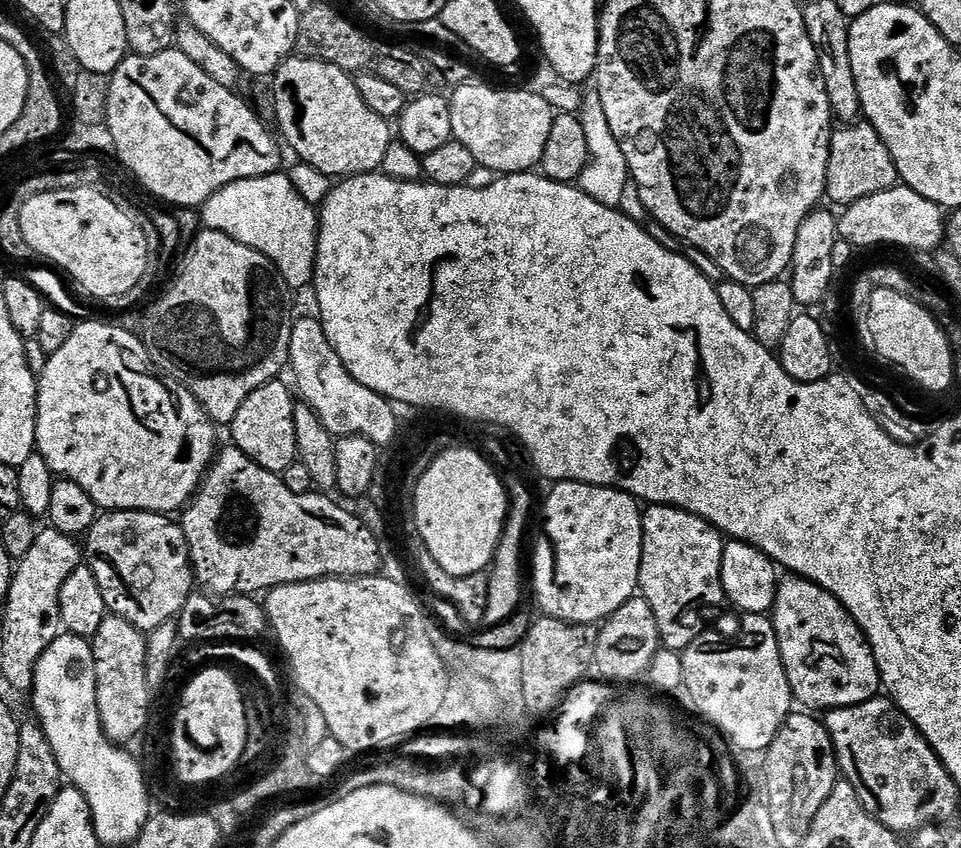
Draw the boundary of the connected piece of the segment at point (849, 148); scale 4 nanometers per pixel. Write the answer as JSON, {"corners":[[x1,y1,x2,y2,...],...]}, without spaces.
{"corners":[[860,118,855,122,841,123,831,133,824,187,827,199,832,199,834,203,840,204,839,206,847,206,862,198,870,198,870,194,895,188,897,184,894,158,890,158,886,142,882,142,878,130,873,124,868,123,867,119]]}

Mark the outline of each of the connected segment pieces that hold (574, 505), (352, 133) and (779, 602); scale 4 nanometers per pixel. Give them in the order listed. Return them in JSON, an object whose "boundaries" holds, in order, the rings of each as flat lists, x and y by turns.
{"boundaries":[[[562,480,551,485,552,493,549,494,548,497,544,500,544,521,540,524,540,529,536,532,536,553,532,556,532,576,530,572,530,584,536,587,536,600,540,603,540,612,546,616,553,616,554,618,558,618,559,620,565,620,566,622,570,622,571,624,594,624,599,625,601,622,608,619,609,616,614,614,614,610,618,610,618,606,622,606,627,602,629,598,634,595,637,595,639,586,640,586,640,563,642,562,642,554,644,551,642,550,642,542,644,541,644,517,642,515,641,505,638,503,636,497,630,495,628,492,619,492,616,488,599,488,594,484,583,484,582,482,578,482,577,480]],[[296,54,276,69,272,82,279,135,286,144,288,139,289,146,314,171,347,178,383,169,392,140,394,144,393,125,362,102,362,94,358,94,356,81,349,73,325,60]],[[788,574,776,585,776,601,770,613,770,619,776,636,780,640,780,653,782,662,786,666,786,678,792,687,793,697,800,700,805,709,845,708,854,704,861,704,871,700,881,691,880,671,876,665,876,659,872,653,868,640,864,637,864,631,854,622,854,618,822,586,810,582,806,578,795,574]]]}

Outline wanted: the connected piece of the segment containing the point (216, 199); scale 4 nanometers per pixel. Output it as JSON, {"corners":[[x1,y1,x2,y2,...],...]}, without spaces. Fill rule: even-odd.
{"corners":[[278,171,273,176,235,180,218,190,202,206,205,229,221,232,270,258,281,281,292,288,304,288,316,275,316,240,320,217,306,197,300,196,290,177]]}

